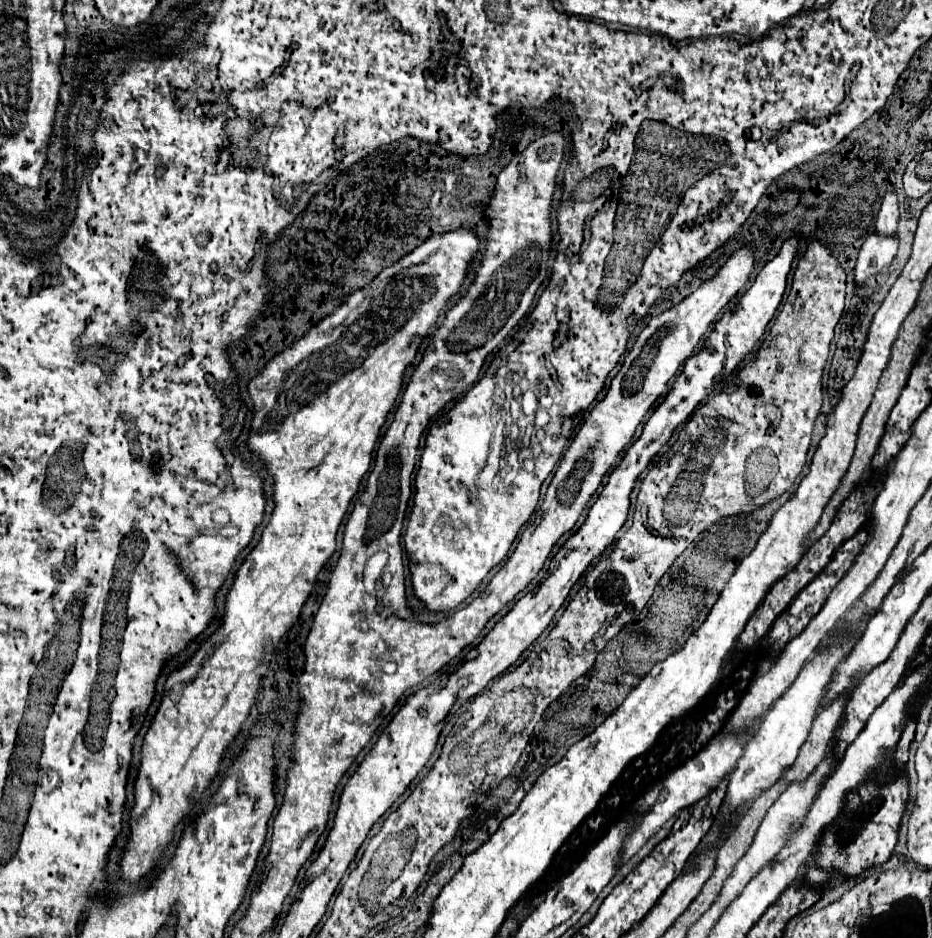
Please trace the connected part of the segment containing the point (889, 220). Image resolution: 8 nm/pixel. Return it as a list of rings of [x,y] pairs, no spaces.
[[[886,193],[882,207],[876,215],[876,233],[892,235],[896,233],[896,225],[898,225],[898,199],[896,193]]]

